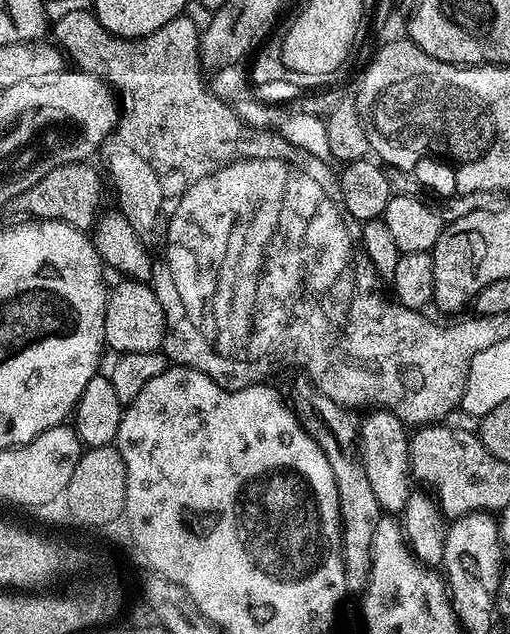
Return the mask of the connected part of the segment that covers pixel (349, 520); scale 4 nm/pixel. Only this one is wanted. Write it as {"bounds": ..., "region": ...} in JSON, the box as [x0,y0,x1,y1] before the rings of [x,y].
{"bounds":[287,378,383,593],"region":[[[300,378],[289,388],[287,400],[301,429],[319,446],[331,464],[331,474],[335,476],[335,486],[339,494],[341,511],[341,557],[345,571],[345,587],[350,593],[360,593],[368,585],[371,570],[371,538],[375,526],[383,515],[383,505],[377,501],[377,495],[371,490],[369,474],[363,470],[359,448],[355,441],[359,428],[353,424],[354,413],[343,404],[336,404],[327,394],[323,394],[308,379]]]}

